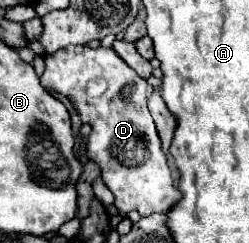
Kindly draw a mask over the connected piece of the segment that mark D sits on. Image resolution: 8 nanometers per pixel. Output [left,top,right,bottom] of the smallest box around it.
[42,45,182,217]

